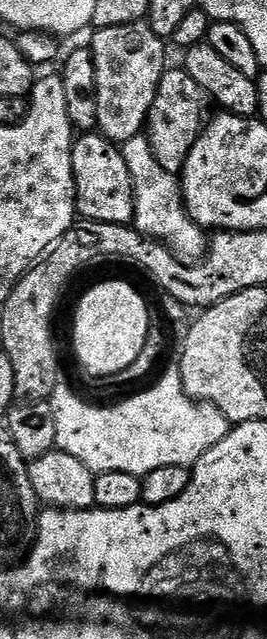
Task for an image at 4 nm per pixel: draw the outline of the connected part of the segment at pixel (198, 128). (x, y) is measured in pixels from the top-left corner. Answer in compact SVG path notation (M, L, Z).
M167 67L165 74L160 78L150 117L146 119L150 145L156 154L156 162L160 162L164 170L181 173L186 155L190 153L203 130L202 111L205 110L206 104L208 105L206 93L200 90L200 86L196 86L196 81L188 75L185 67Z

